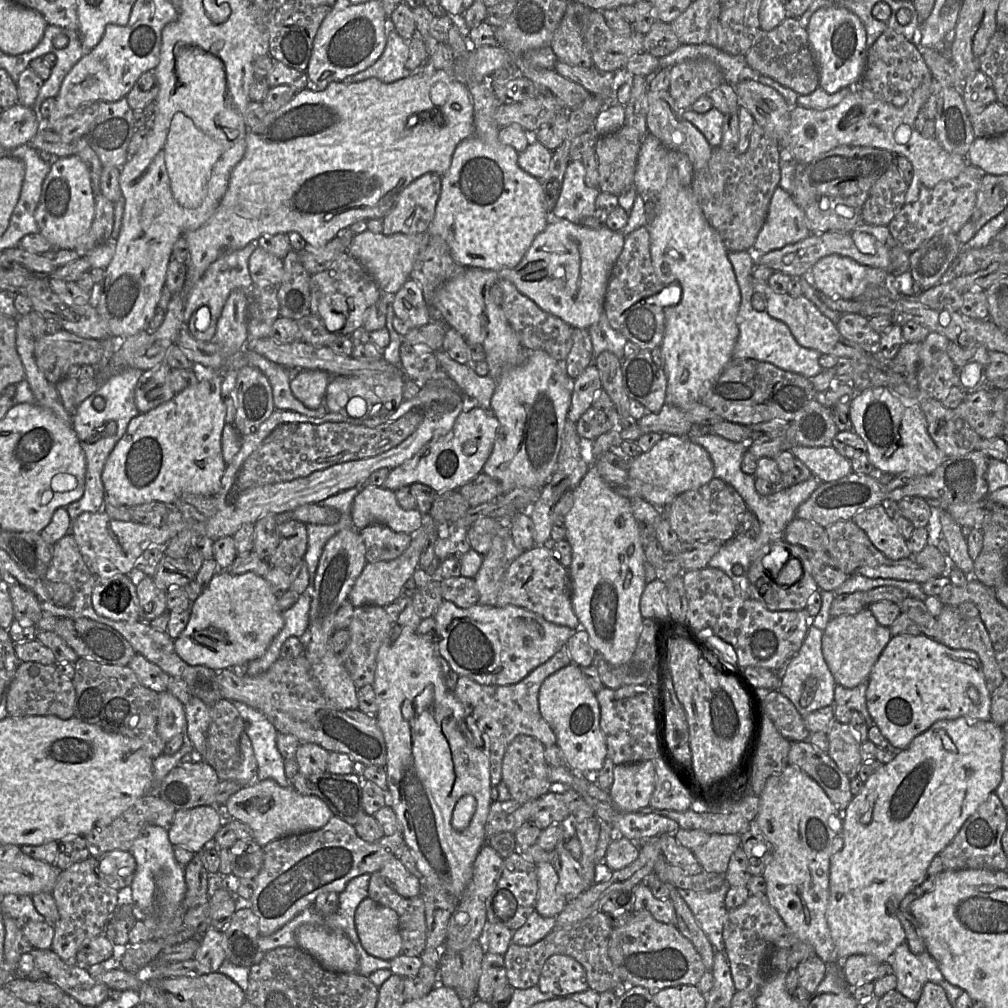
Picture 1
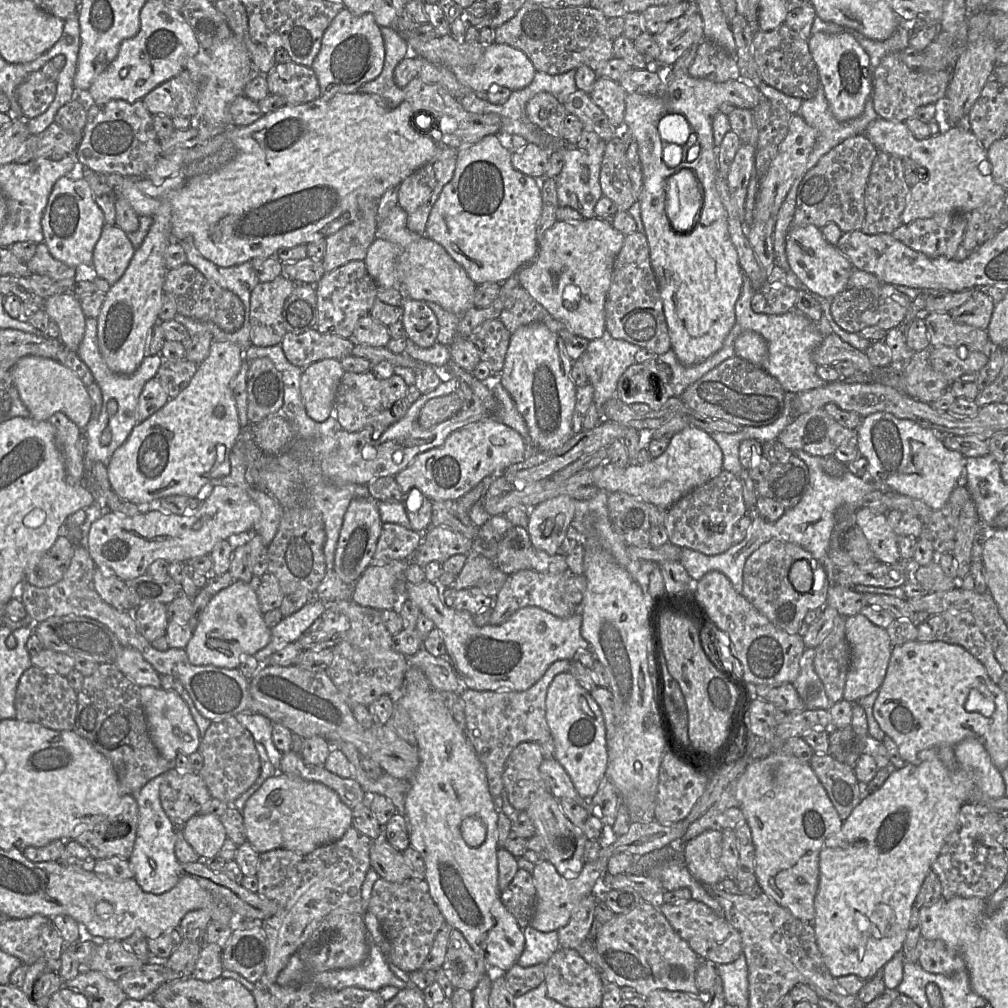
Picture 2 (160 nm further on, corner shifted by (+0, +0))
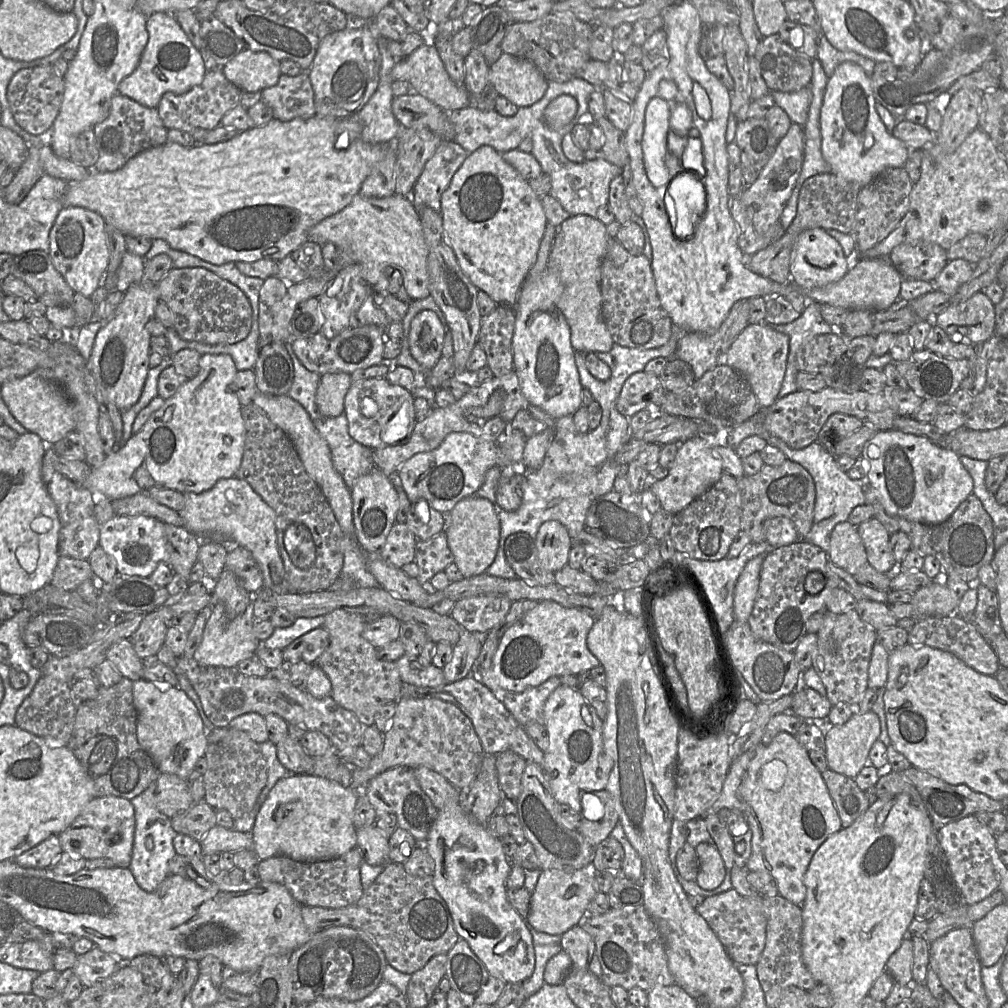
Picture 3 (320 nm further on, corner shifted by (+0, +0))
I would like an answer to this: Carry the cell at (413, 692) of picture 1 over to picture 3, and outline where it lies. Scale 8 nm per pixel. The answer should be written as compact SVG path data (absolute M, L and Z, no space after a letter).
M461 800L459 803L447 803L438 811L424 845L435 864L432 875L434 887L447 904L459 937L467 941L492 976L505 983L523 983L534 971L535 950L525 920L507 898L506 879L511 862L503 851L500 838L493 836L485 825L467 814Z

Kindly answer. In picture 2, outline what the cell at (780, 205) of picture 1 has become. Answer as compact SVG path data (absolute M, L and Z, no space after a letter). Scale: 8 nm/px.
M814 225L791 227L786 236L785 251L792 271L813 293L833 299L847 288L854 267L836 246L827 242L820 228Z

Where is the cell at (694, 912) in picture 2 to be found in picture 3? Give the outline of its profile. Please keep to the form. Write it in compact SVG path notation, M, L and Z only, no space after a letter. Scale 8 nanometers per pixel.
M734 887L721 894L708 896L696 911L706 920L734 963L756 965L766 942L767 919L762 896L744 897Z

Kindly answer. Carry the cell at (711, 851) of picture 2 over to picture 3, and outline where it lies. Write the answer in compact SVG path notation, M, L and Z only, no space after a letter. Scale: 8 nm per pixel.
M702 842L695 849L700 863L697 884L705 890L716 889L726 876L725 863L718 848L716 845Z

